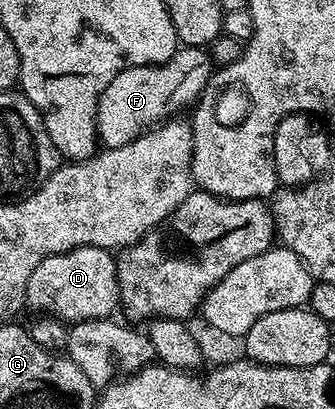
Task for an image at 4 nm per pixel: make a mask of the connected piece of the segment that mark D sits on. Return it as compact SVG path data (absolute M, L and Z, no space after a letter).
M76 247L51 257L43 257L35 265L35 273L27 277L25 302L37 313L51 315L66 324L88 319L108 319L118 310L121 298L117 284L117 261L107 247Z

